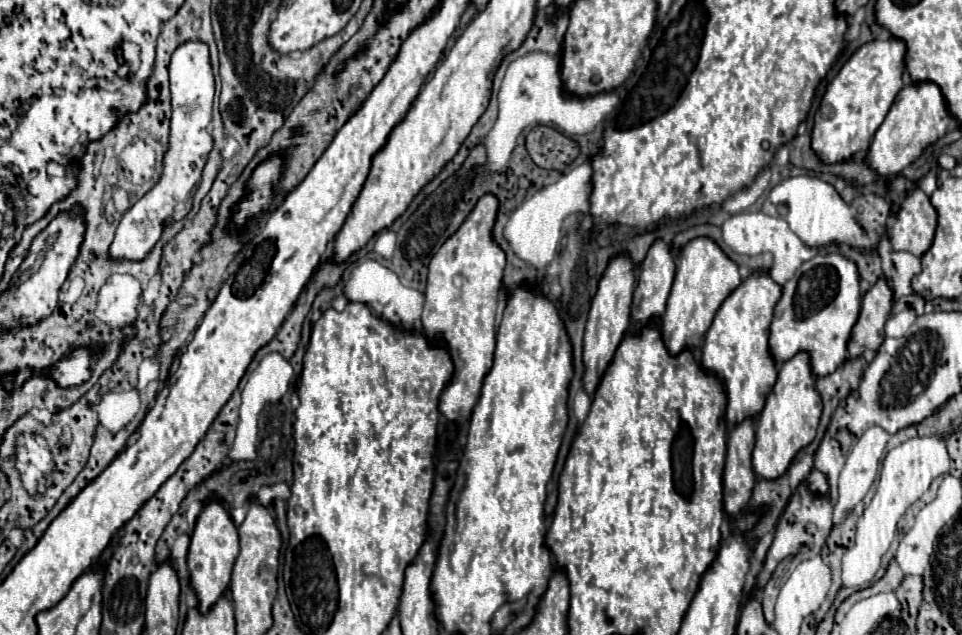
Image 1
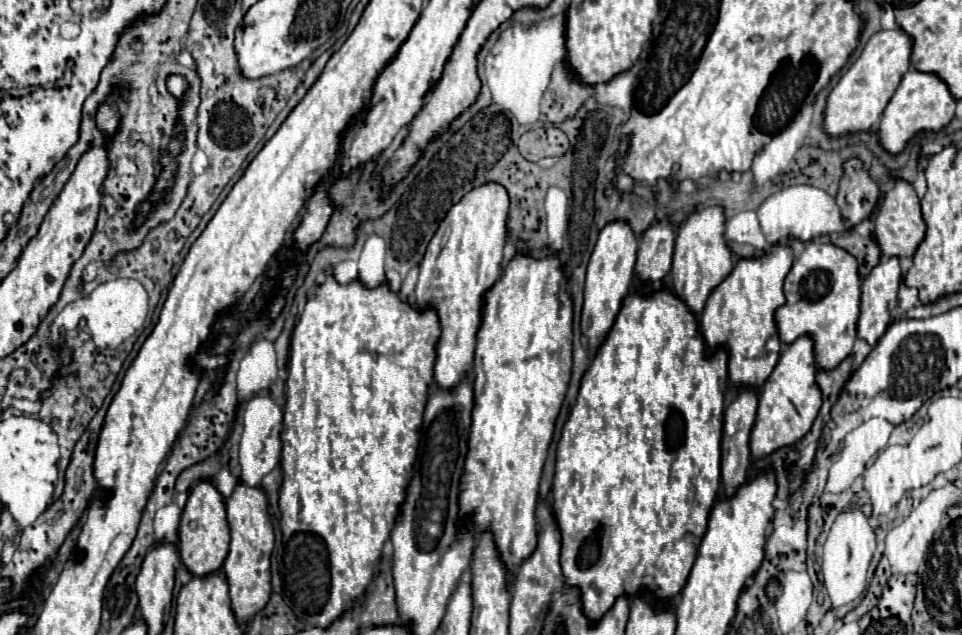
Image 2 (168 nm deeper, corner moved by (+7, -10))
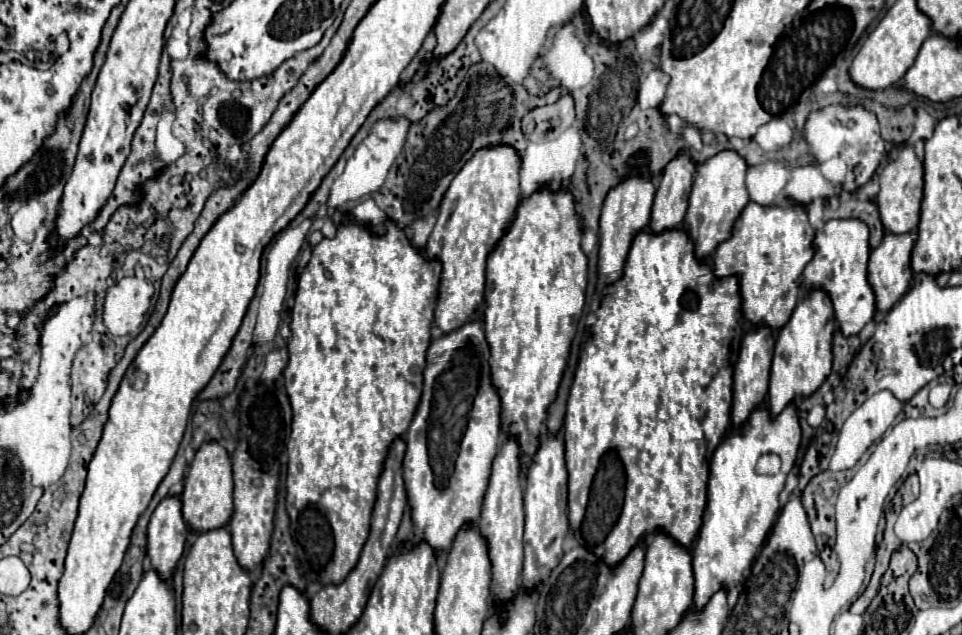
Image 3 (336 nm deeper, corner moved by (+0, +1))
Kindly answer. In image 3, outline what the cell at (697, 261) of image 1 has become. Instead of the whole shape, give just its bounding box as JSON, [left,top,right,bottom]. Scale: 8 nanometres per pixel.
[684,150,750,258]

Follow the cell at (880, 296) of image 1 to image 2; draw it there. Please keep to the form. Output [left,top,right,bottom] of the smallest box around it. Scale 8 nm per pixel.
[857,257,903,347]

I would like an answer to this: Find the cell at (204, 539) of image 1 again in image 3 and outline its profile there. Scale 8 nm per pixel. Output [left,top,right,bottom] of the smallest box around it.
[182,440,234,532]

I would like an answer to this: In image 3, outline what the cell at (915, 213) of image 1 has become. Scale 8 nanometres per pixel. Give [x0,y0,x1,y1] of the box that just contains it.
[878,146,924,234]

